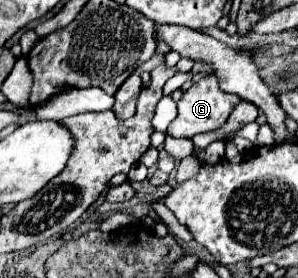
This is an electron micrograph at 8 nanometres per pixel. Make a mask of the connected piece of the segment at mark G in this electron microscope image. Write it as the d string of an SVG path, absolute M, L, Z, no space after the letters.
M207 75L203 79L199 79L197 83L193 83L181 97L181 101L177 103L179 107L179 115L175 117L175 121L169 125L167 129L167 135L171 137L193 137L197 133L207 133L207 131L213 131L213 129L219 129L229 113L235 109L235 105L239 103L239 97L237 95L231 95L231 93L223 93L219 89L219 83L213 75Z

